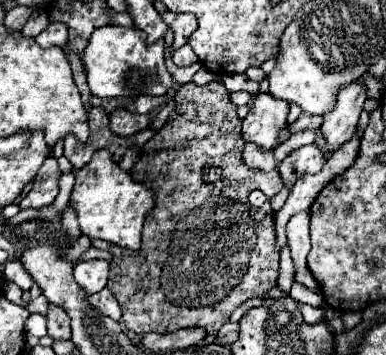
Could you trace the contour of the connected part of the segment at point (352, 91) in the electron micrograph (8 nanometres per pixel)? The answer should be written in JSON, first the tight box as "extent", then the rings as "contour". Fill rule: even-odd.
{"extent":[320,81,366,151],"contour":[[[360,81],[348,83],[346,87],[338,89],[334,109],[322,115],[324,121],[320,127],[328,143],[328,151],[336,151],[342,143],[346,143],[352,137],[364,101],[366,101],[366,87]]]}

